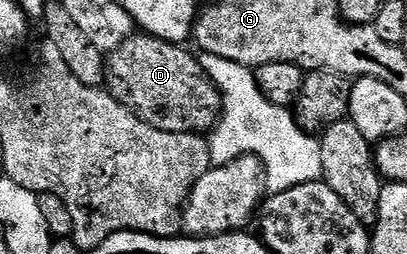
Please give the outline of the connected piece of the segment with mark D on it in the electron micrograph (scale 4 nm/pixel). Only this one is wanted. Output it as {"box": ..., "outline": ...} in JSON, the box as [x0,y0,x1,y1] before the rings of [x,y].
{"box":[106,33,223,135],"outline":[[[146,33],[129,36],[106,56],[106,90],[155,129],[190,135],[214,131],[223,113],[223,98],[187,49]]]}

